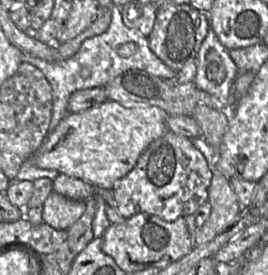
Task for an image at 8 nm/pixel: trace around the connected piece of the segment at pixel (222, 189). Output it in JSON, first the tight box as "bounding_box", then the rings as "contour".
{"bounding_box":[193,168,242,246],"contour":[[[215,168],[208,188],[208,201],[211,213],[193,235],[193,246],[206,244],[225,231],[234,223],[242,208],[229,180]]]}

